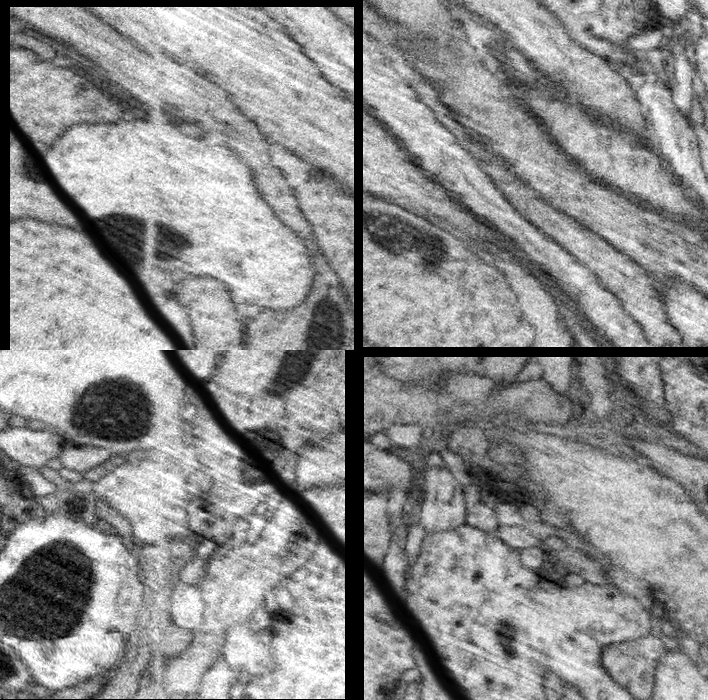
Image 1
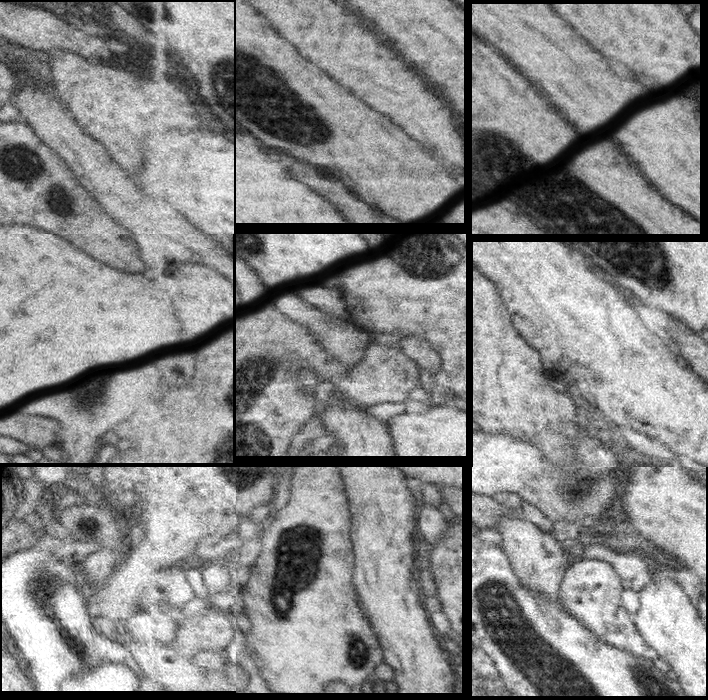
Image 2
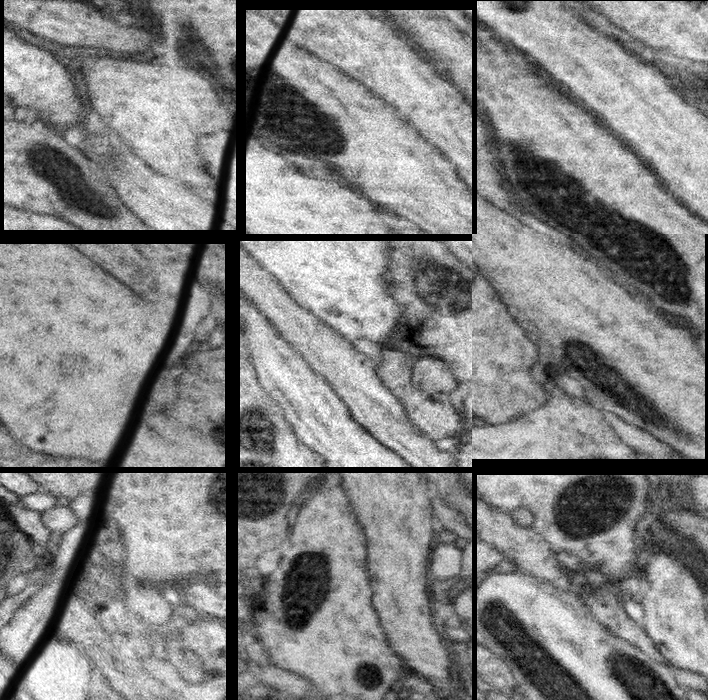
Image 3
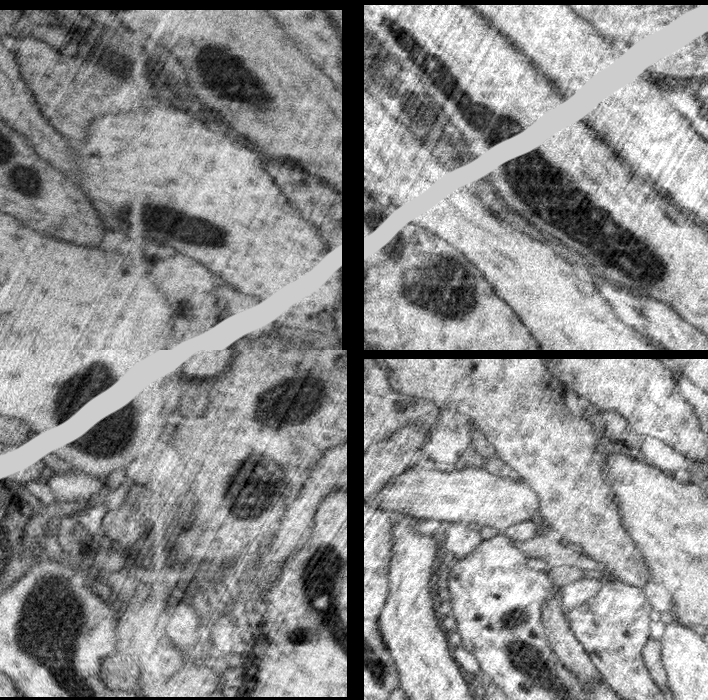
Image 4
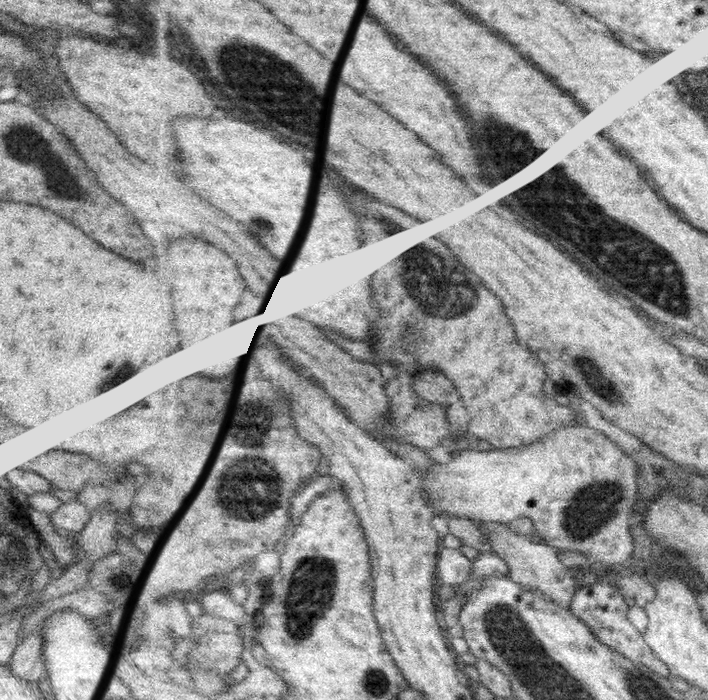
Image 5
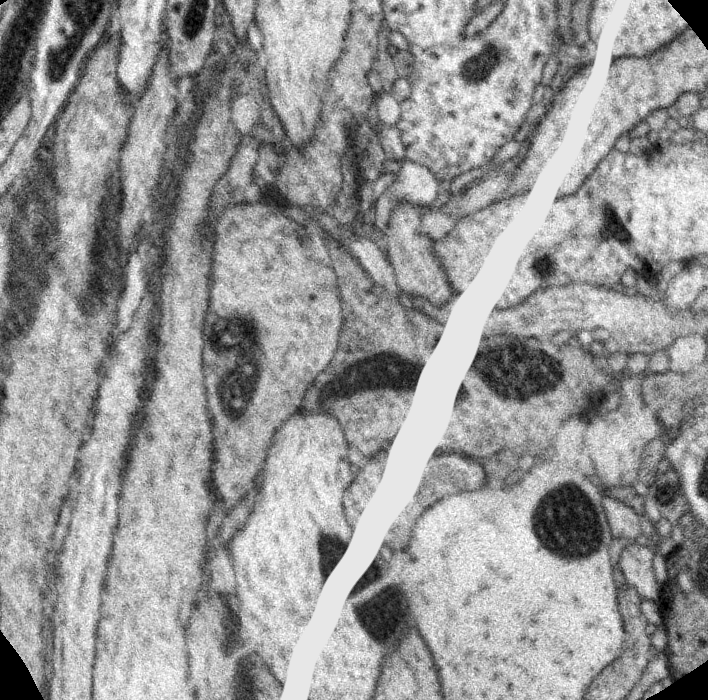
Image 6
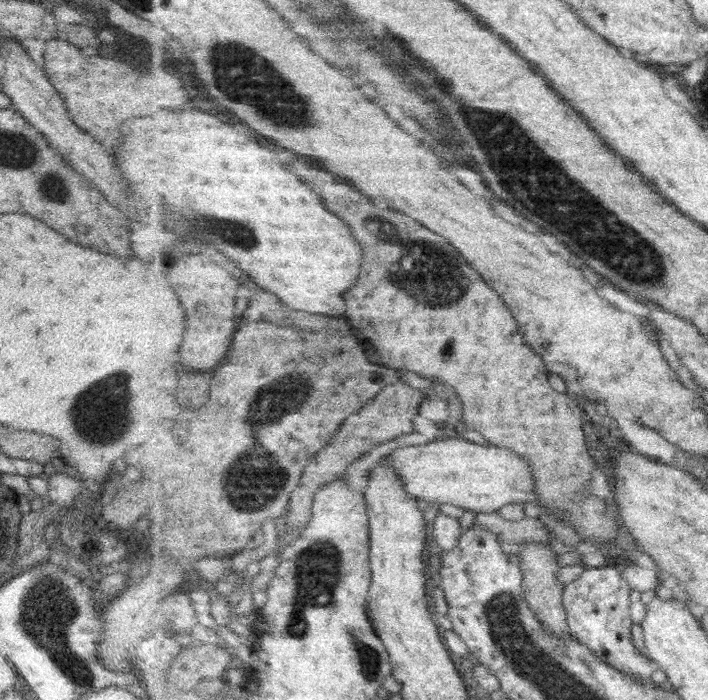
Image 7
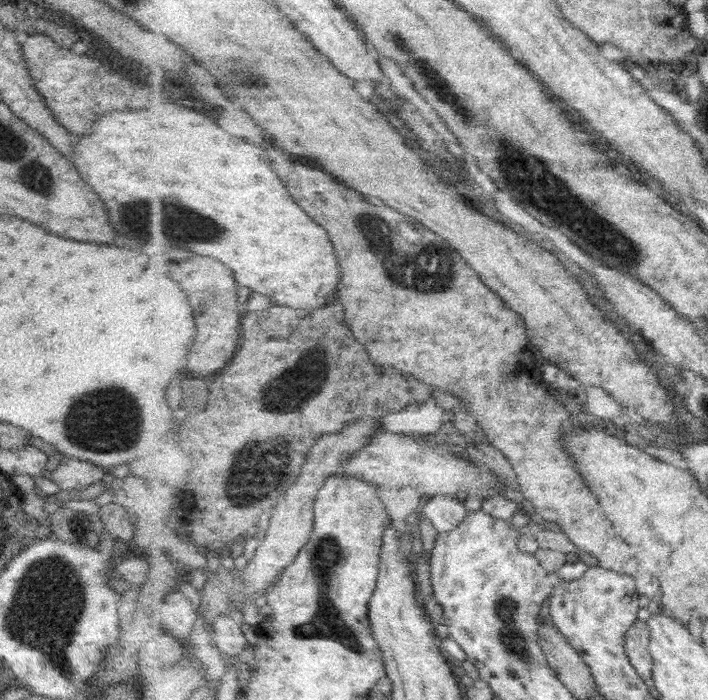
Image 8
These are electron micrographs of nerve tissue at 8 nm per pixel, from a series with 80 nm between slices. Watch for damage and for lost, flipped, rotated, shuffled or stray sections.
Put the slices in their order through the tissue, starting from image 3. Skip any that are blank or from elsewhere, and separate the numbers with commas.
3, 5, 2, 7, 4, 8, 6, 1

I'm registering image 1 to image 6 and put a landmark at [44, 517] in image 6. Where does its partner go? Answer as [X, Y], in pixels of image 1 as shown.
[375, 10]

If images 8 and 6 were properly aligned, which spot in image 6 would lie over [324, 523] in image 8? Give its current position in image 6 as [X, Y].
[528, 284]

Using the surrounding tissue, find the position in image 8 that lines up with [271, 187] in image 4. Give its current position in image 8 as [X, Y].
[289, 185]

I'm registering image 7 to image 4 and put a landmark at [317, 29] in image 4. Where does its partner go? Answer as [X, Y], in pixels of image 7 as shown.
[337, 30]

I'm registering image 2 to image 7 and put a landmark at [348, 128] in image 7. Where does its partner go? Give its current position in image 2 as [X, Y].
[349, 136]

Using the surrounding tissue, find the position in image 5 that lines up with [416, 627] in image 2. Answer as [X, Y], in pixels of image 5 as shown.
[434, 654]

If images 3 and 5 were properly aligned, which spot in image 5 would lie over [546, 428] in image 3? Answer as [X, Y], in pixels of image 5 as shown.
[555, 449]

